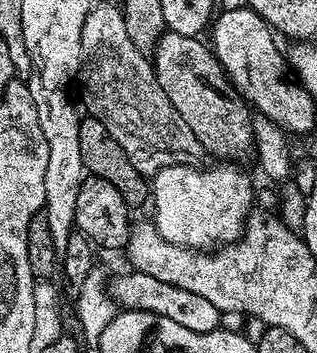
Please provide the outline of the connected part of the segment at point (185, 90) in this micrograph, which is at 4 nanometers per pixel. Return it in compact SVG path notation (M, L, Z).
M165 30L150 58L162 93L170 97L170 105L178 109L178 117L190 125L190 133L198 137L207 154L217 155L220 161L236 161L240 151L253 146L253 112L243 99L230 93L228 76L205 40L192 33Z

